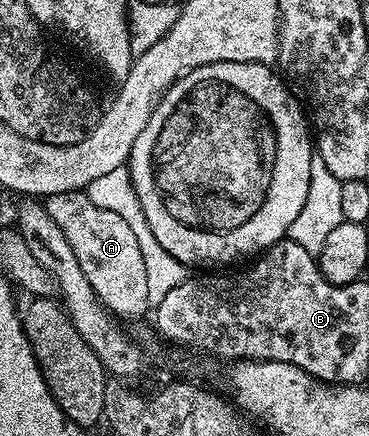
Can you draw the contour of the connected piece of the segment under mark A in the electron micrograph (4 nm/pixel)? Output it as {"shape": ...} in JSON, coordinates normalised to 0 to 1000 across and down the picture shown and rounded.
{"shape":[[[236,436],[133,447],[117,459],[117,470],[146,516],[168,525],[168,544],[190,553],[190,571],[201,571],[201,589],[211,589],[211,608],[222,608],[233,644],[244,644],[282,704],[314,727],[390,722],[398,713],[404,720],[396,606],[385,601],[385,571],[352,516],[341,516],[320,489],[298,489],[298,479],[276,479],[276,470],[255,470]]]}

